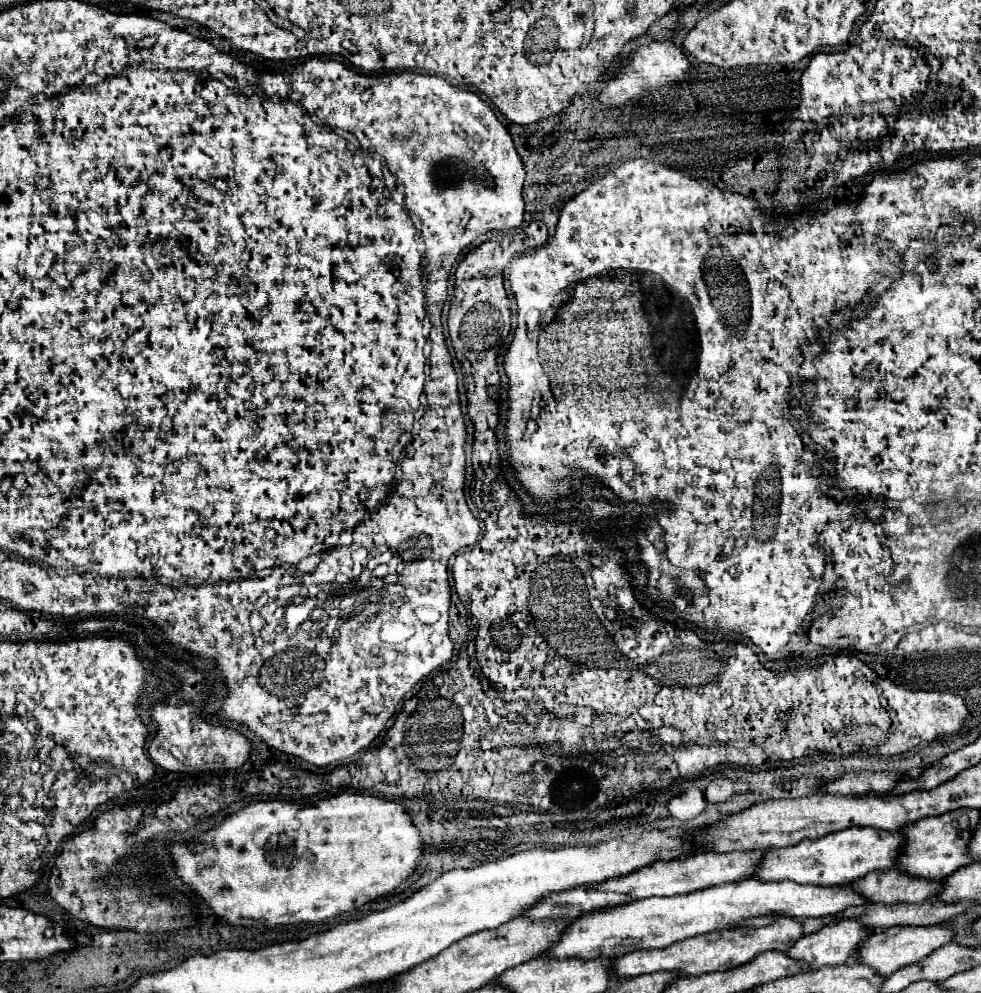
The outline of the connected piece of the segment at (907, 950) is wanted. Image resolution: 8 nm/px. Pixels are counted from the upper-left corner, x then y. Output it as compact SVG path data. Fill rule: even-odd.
M916 925L916 927L890 927L878 933L872 933L864 943L862 943L862 951L858 953L858 961L872 965L880 975L892 975L894 971L918 963L924 957L928 957L932 951L936 951L938 947L950 943L954 939L954 931L942 925Z

